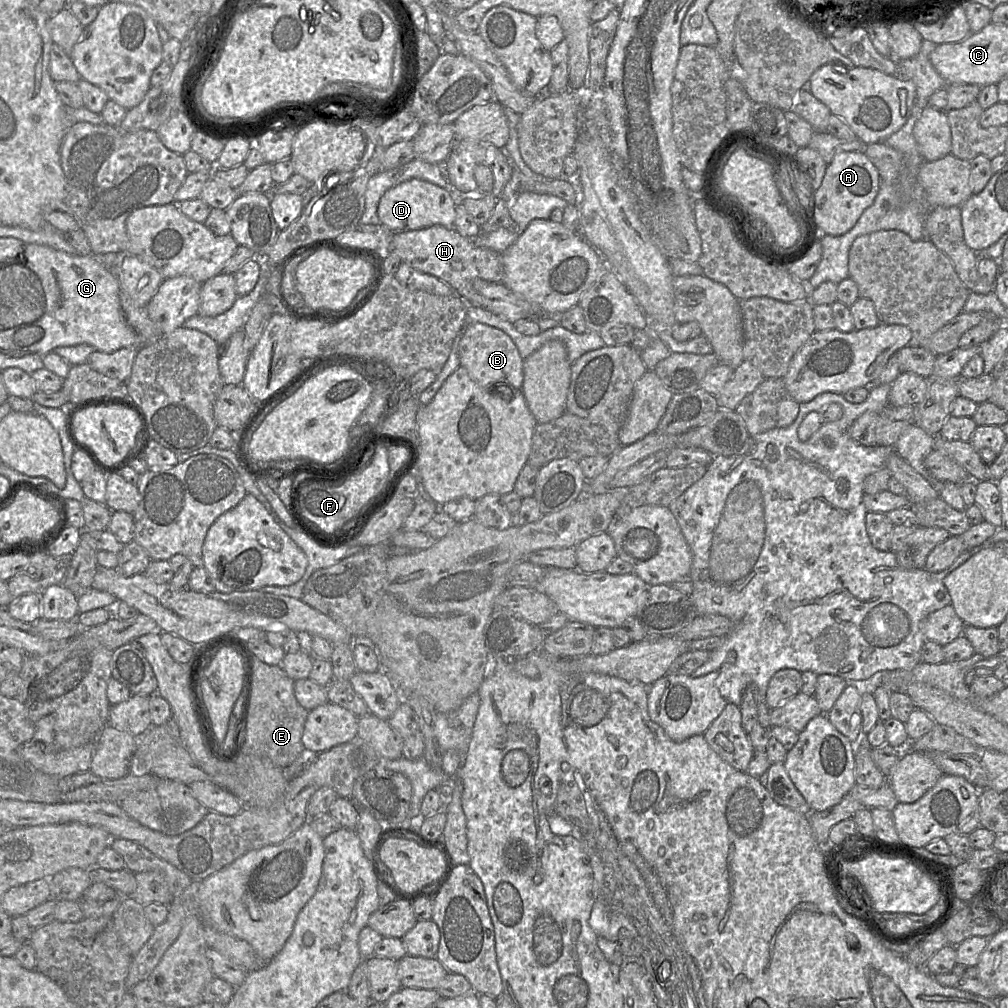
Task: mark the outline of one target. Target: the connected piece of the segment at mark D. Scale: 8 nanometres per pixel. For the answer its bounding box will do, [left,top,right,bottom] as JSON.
[377,179,456,232]

